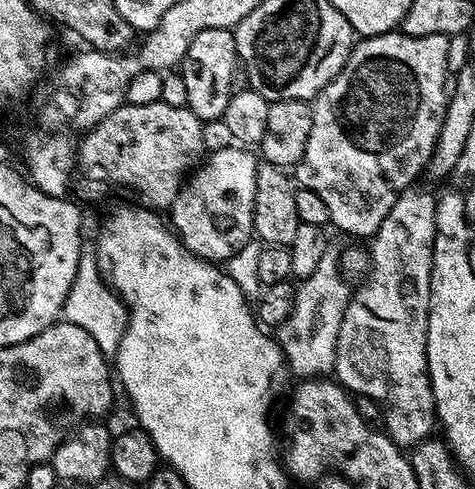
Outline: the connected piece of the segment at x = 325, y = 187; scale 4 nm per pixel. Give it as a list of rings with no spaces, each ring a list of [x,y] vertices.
[[[400,29],[388,31],[385,35],[370,35],[362,38],[354,46],[349,54],[349,60],[343,65],[343,69],[332,81],[317,94],[317,98],[312,100],[313,120],[311,121],[311,137],[307,137],[307,149],[301,162],[295,168],[295,179],[301,187],[311,189],[311,193],[319,193],[319,198],[327,205],[329,222],[335,228],[338,227],[345,235],[358,235],[359,238],[368,240],[376,235],[383,225],[387,213],[391,213],[391,205],[395,205],[404,191],[414,186],[418,182],[417,174],[424,172],[429,165],[429,159],[433,155],[433,150],[437,144],[439,133],[443,129],[445,120],[445,105],[447,102],[447,81],[449,75],[447,69],[447,45],[449,36],[428,35],[427,37],[411,37]]]

